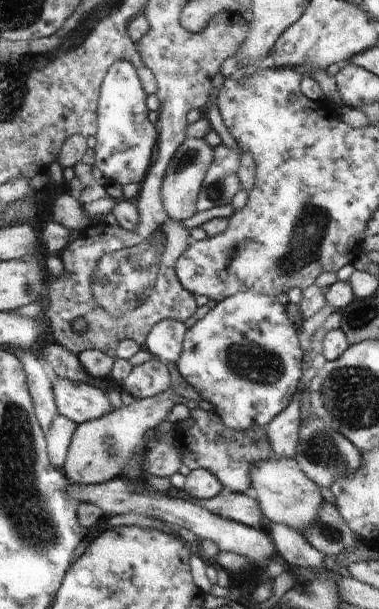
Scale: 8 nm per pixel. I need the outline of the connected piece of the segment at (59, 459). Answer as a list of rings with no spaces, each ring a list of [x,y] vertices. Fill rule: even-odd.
[[[60,414],[55,419],[47,437],[49,455],[52,464],[57,469],[64,470],[77,429],[79,429],[79,424],[65,415]]]

